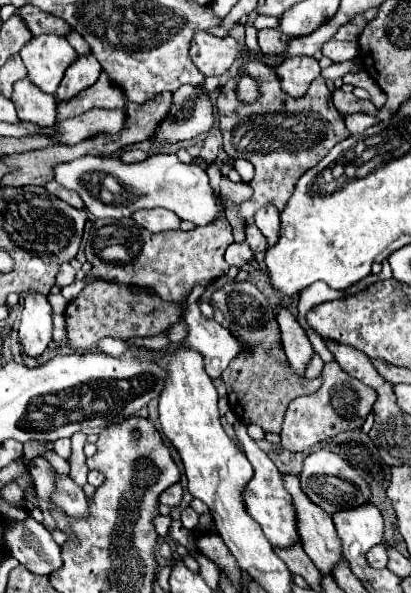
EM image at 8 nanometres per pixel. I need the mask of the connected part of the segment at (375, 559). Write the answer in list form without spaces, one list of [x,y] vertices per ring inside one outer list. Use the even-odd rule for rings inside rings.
[[[379,543],[379,545],[375,545],[373,549],[369,549],[369,553],[367,553],[369,565],[375,567],[375,569],[387,567],[387,549],[389,549],[389,547],[391,547],[389,543]]]

